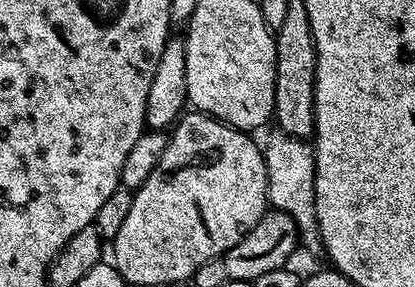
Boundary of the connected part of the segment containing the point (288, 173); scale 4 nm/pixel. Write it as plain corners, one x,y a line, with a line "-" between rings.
274,130
274,135
263,143
267,169
267,203
272,210
287,213
295,221
302,244
315,249
321,247
315,209
315,157
313,148
304,139
297,139
286,131

